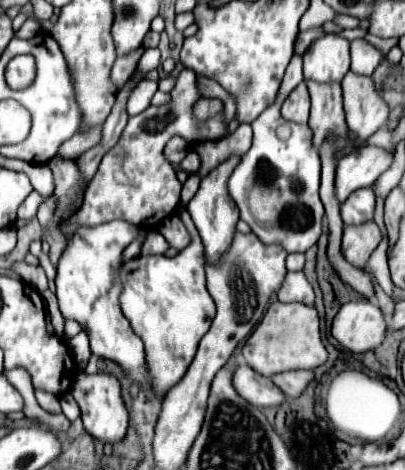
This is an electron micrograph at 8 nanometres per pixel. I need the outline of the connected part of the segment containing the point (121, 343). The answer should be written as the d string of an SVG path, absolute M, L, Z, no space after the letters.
M111 221L97 227L79 229L67 243L65 253L59 259L55 277L55 295L59 299L59 311L65 319L75 319L87 333L91 341L91 353L103 359L113 359L127 375L131 383L147 393L149 399L159 399L153 377L145 361L143 341L131 329L131 323L119 309L119 267L123 249L139 237L139 227L127 221Z

